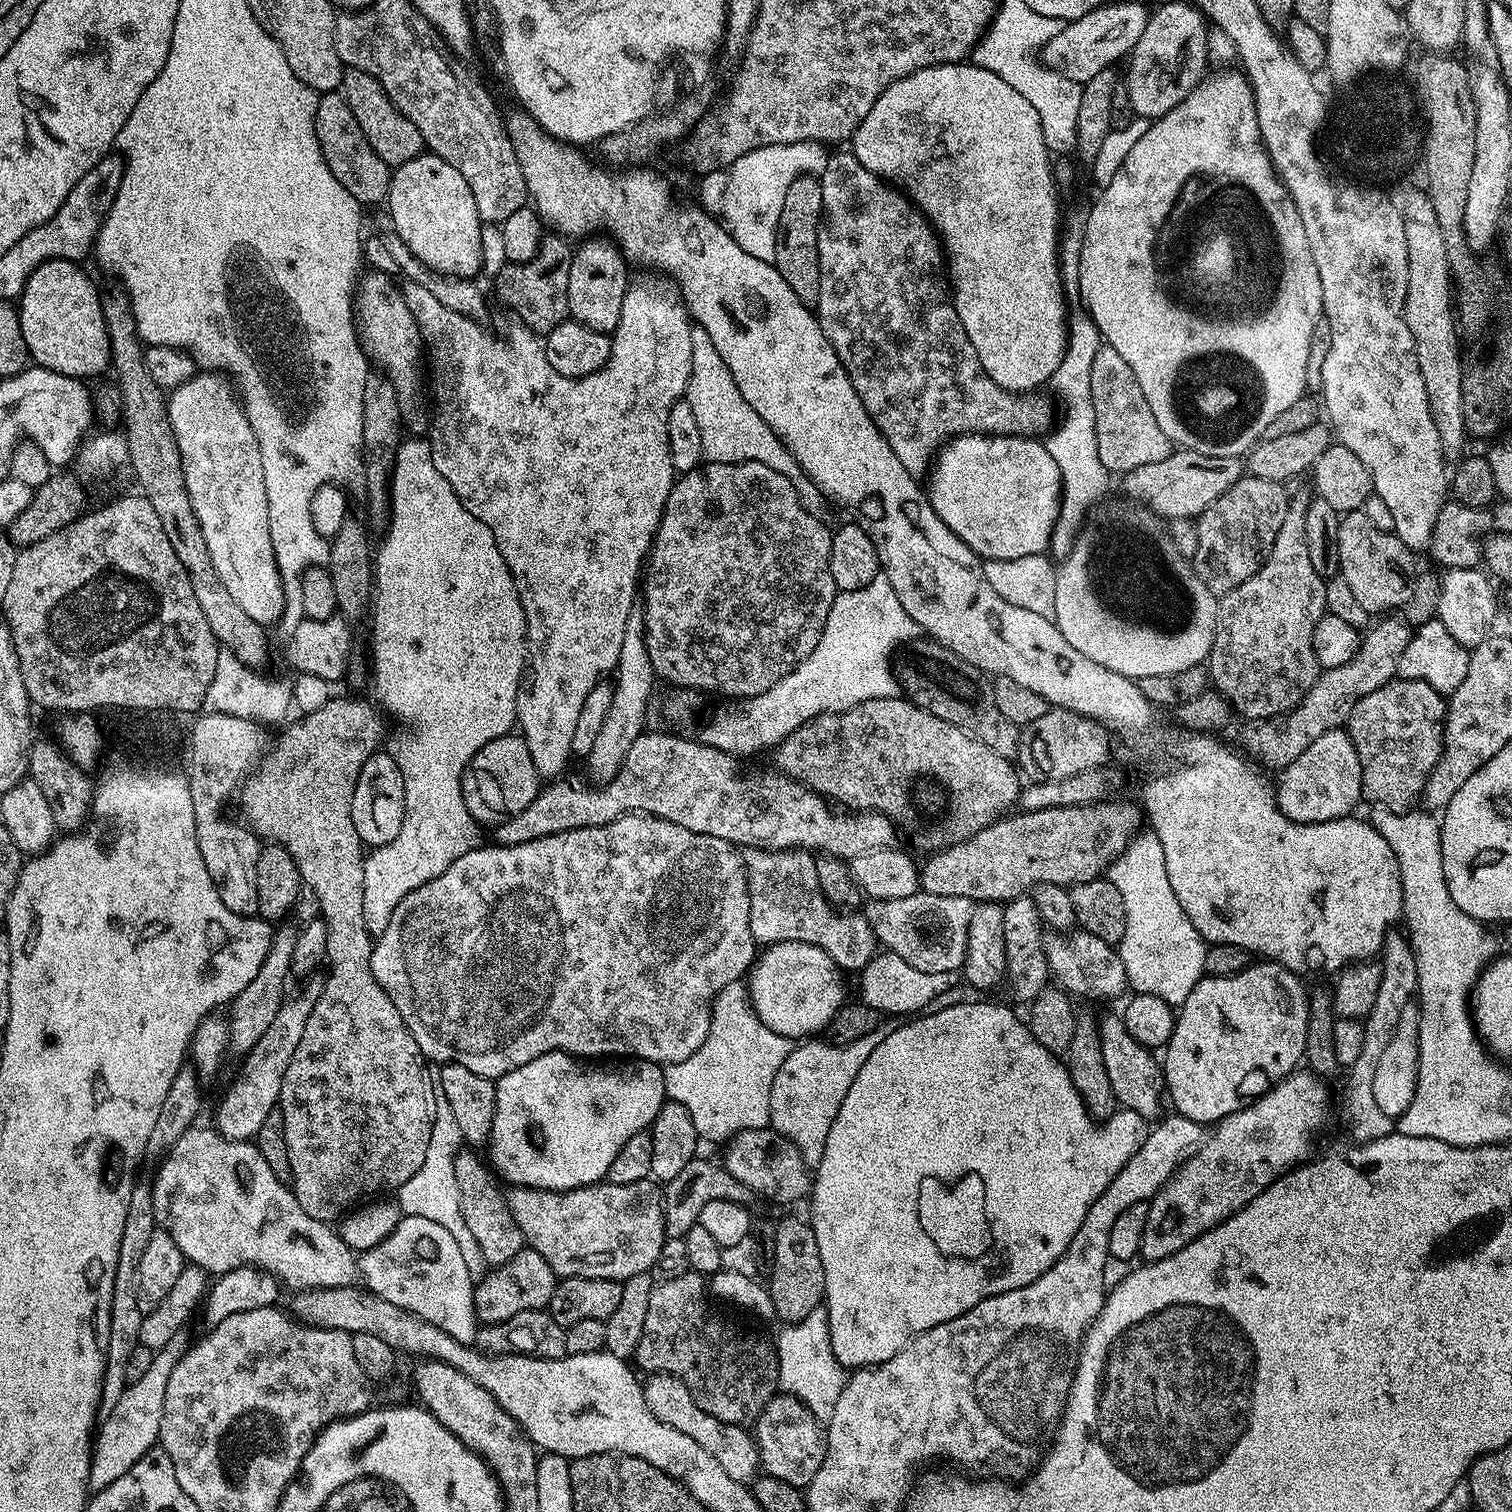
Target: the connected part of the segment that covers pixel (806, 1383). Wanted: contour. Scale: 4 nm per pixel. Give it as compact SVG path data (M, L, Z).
M821 1306L810 1310L810 1314L802 1318L802 1322L781 1329L780 1337L775 1337L774 1340L776 1357L780 1363L779 1391L806 1401L808 1409L813 1414L821 1414L820 1412L831 1414L836 1405L835 1395L820 1396L824 1392L824 1375L828 1372L828 1363L831 1365L834 1360L834 1353L830 1346L827 1307Z

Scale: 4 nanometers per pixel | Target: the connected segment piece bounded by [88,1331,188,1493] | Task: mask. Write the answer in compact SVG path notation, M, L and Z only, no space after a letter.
M181 1331L175 1334L164 1348L153 1353L149 1369L142 1374L138 1382L125 1385L122 1396L118 1398L113 1413L101 1421L97 1429L91 1458L91 1473L88 1476L88 1488L98 1493L112 1482L126 1474L138 1458L157 1445L160 1436L162 1411L165 1405L166 1387L173 1373L174 1366L187 1351L186 1334Z

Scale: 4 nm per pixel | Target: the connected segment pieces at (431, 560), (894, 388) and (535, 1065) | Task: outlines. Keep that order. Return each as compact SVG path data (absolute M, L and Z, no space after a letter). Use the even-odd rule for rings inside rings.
M412 438L401 443L395 450L395 464L392 466L391 476L391 507L388 533L384 536L380 548L374 552L374 603L370 608L370 621L372 620L372 652L376 655L376 696L379 707L389 717L397 716L400 720L412 724L412 729L404 736L404 748L391 749L390 754L402 774L404 783L404 817L402 818L402 830L398 830L398 838L381 848L371 849L364 861L364 893L362 894L362 914L366 918L366 926L369 933L379 934L386 930L398 902L406 898L418 886L438 878L451 866L462 854L477 847L476 828L477 821L464 805L464 772L473 756L490 742L499 736L507 736L513 731L516 724L516 695L520 689L521 679L526 671L526 645L528 643L528 627L526 626L526 614L522 610L522 602L518 598L518 590L514 586L514 578L494 542L494 534L490 534L490 526L486 526L470 510L462 506L458 494L438 474L438 466L432 461L432 446L427 439Z
M833 151L829 155L823 172L818 176L822 186L822 206L824 215L820 225L820 237L818 238L818 262L820 263L820 297L814 305L816 318L822 326L822 334L834 346L838 358L844 367L844 373L850 378L862 406L870 414L870 418L878 426L880 433L886 438L890 450L898 454L898 462L906 466L906 470L911 476L920 478L924 472L929 471L934 460L934 453L949 440L958 436L969 434L987 434L989 436L1027 436L1029 438L1039 437L1047 433L1053 427L1052 404L1040 394L1013 394L1008 392L982 366L962 322L958 318L958 310L953 303L954 296L950 291L950 280L946 275L946 256L942 251L941 241L931 224L928 223L927 216L893 185L875 176L858 158L853 156L851 151Z
M547 1052L534 1058L534 1062L526 1062L526 1066L518 1066L518 1070L510 1070L505 1076L495 1081L496 1105L492 1119L492 1132L486 1138L486 1153L488 1152L487 1159L498 1176L498 1171L500 1171L499 1179L501 1181L509 1180L507 1183L517 1188L541 1188L547 1192L569 1192L575 1188L586 1188L591 1184L599 1184L607 1177L610 1162L618 1158L618 1150L622 1150L622 1146L626 1146L626 1142L630 1142L634 1134L651 1129L654 1118L666 1099L664 1068L659 1064L651 1064L648 1060L638 1059L621 1063L624 1064L621 1068L595 1068L592 1064L595 1063L585 1062L583 1059L568 1055L567 1052Z

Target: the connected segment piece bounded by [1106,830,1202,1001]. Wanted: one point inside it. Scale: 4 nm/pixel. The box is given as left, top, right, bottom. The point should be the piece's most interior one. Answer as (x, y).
(1158, 935)

